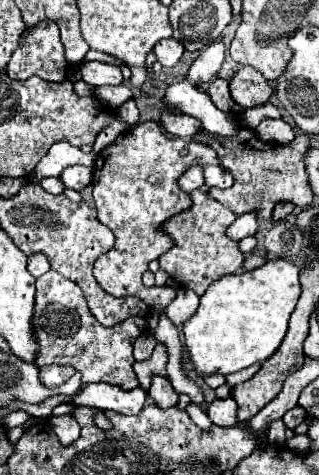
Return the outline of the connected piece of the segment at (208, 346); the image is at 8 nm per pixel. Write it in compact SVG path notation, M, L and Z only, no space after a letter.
M284 258L268 260L252 272L224 276L214 282L200 298L196 314L182 326L186 348L196 370L202 376L214 372L226 376L268 360L286 336L288 318L296 308L300 292L298 266Z

